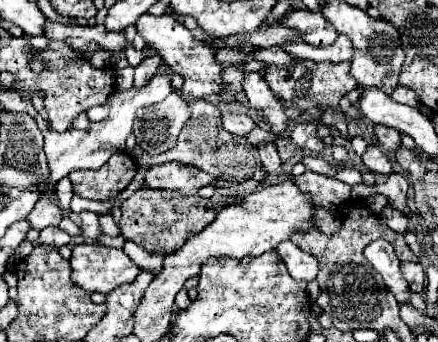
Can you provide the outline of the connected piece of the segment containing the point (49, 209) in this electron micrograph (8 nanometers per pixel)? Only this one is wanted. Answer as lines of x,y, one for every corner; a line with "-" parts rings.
39,199
37,205
33,207
33,211
27,215
29,225
31,225
33,229
39,229
39,231
45,229
45,227
49,227
49,225
57,227
61,219
63,219
61,209
59,209
55,203
47,201
47,199

